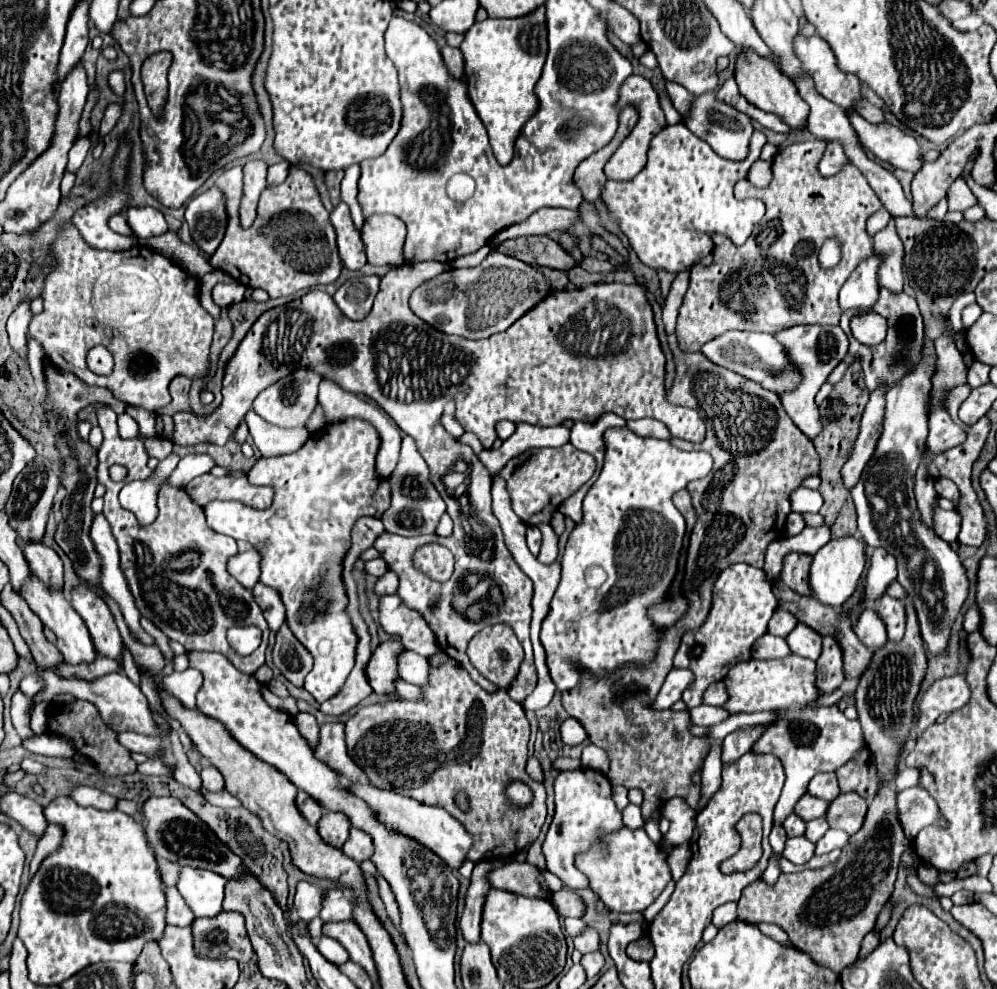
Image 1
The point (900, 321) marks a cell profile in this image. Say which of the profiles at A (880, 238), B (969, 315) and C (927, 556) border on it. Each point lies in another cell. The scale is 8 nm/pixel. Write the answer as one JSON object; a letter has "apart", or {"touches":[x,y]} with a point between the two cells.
{"A":{"touches":[891,290]},"B":"apart","C":{"touches":[922,359]}}

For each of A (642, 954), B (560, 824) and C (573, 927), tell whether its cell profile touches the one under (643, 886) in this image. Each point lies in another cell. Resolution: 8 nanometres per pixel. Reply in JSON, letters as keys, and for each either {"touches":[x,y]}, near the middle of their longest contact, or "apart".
{"A":"apart","B":{"touches":[580,869]},"C":"apart"}

